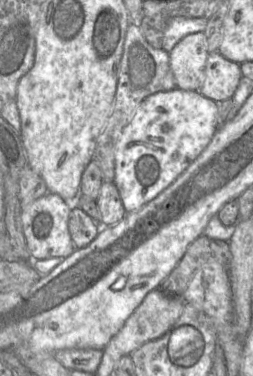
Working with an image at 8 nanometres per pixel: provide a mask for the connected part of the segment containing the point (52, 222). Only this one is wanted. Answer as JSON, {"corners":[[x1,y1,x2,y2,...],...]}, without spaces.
{"corners":[[50,192,22,207,21,222,31,258,66,258,72,254,76,247,68,229,70,210,69,204,63,198]]}

